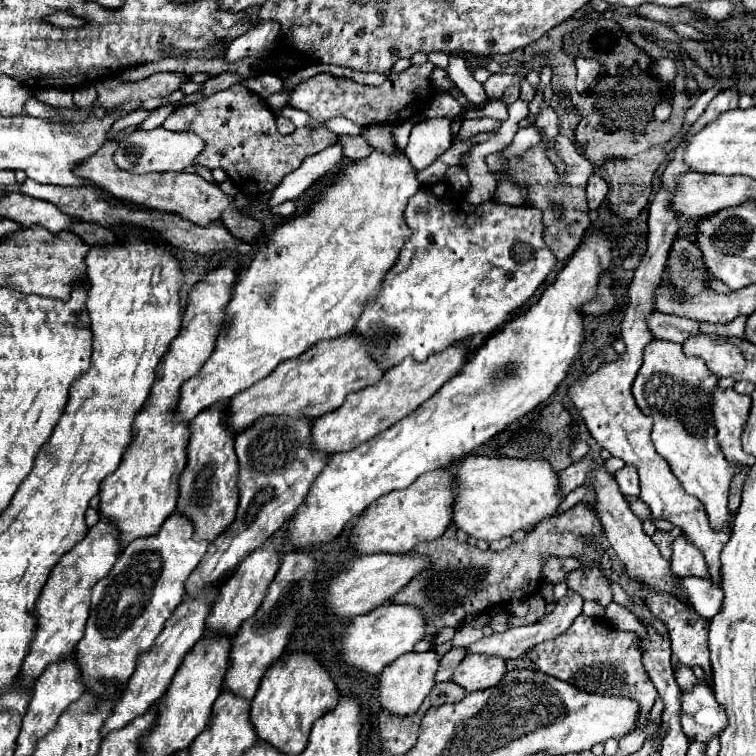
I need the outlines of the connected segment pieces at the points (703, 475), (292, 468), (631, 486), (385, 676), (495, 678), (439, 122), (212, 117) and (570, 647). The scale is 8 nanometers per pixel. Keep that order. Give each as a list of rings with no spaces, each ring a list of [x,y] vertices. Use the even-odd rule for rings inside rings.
[[[654,339],[644,349],[644,363],[632,385],[632,393],[642,413],[654,419],[652,443],[656,451],[668,461],[682,487],[702,501],[712,529],[720,531],[734,519],[734,513],[728,509],[728,489],[740,467],[724,459],[716,439],[712,417],[712,395],[716,387],[718,377],[708,371],[704,361],[686,357],[678,343]],[[696,419],[700,419],[700,425]]]
[[[264,415],[252,423],[242,433],[236,433],[236,457],[240,465],[238,475],[238,511],[236,521],[220,533],[208,545],[204,561],[188,577],[188,593],[198,595],[198,591],[214,583],[216,579],[228,579],[236,565],[244,561],[248,553],[260,547],[270,535],[274,535],[304,503],[308,489],[322,473],[328,455],[324,451],[312,449],[312,419],[308,417],[288,417],[288,415]]]
[[[626,465],[624,469],[620,469],[616,475],[618,487],[624,495],[640,495],[640,483],[638,483],[638,473],[636,469],[632,469],[632,465]]]
[[[432,651],[424,653],[408,653],[404,657],[398,657],[384,673],[380,673],[380,703],[384,709],[396,715],[412,715],[422,705],[424,697],[434,689],[434,675],[440,667],[440,655]]]
[[[472,653],[456,667],[452,681],[462,685],[468,693],[488,689],[500,683],[506,673],[506,659],[496,655]]]
[[[426,119],[412,127],[406,155],[410,157],[416,171],[432,165],[452,143],[450,119]]]
[[[232,85],[212,97],[206,97],[194,105],[178,107],[162,125],[168,131],[192,131],[204,141],[204,149],[196,157],[196,165],[208,169],[224,169],[228,177],[240,185],[244,193],[260,193],[274,189],[284,175],[298,169],[306,155],[314,155],[332,145],[334,133],[322,127],[296,129],[290,135],[282,135],[276,129],[276,117],[270,107],[242,85]]]
[[[578,615],[564,633],[532,647],[528,651],[528,657],[542,673],[572,683],[588,693],[616,693],[640,701],[640,709],[644,709],[644,713],[640,713],[640,727],[644,727],[648,723],[646,715],[652,709],[658,693],[642,665],[642,655],[634,639],[634,633],[620,631],[604,619]]]

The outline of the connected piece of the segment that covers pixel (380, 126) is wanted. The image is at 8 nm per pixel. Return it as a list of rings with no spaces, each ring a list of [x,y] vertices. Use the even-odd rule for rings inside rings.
[[[376,123],[376,125],[368,125],[364,127],[364,131],[360,133],[372,147],[378,147],[382,151],[392,151],[392,127],[388,123]]]

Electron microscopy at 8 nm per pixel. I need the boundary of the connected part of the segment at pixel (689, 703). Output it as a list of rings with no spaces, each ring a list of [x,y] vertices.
[[[698,685],[682,693],[682,729],[688,739],[710,743],[726,725],[724,707],[716,701],[710,685]]]

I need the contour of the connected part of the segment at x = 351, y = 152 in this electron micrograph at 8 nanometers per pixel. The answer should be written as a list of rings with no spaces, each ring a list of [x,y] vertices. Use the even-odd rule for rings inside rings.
[[[338,135],[336,143],[342,147],[346,159],[364,159],[372,151],[372,147],[360,135]]]

